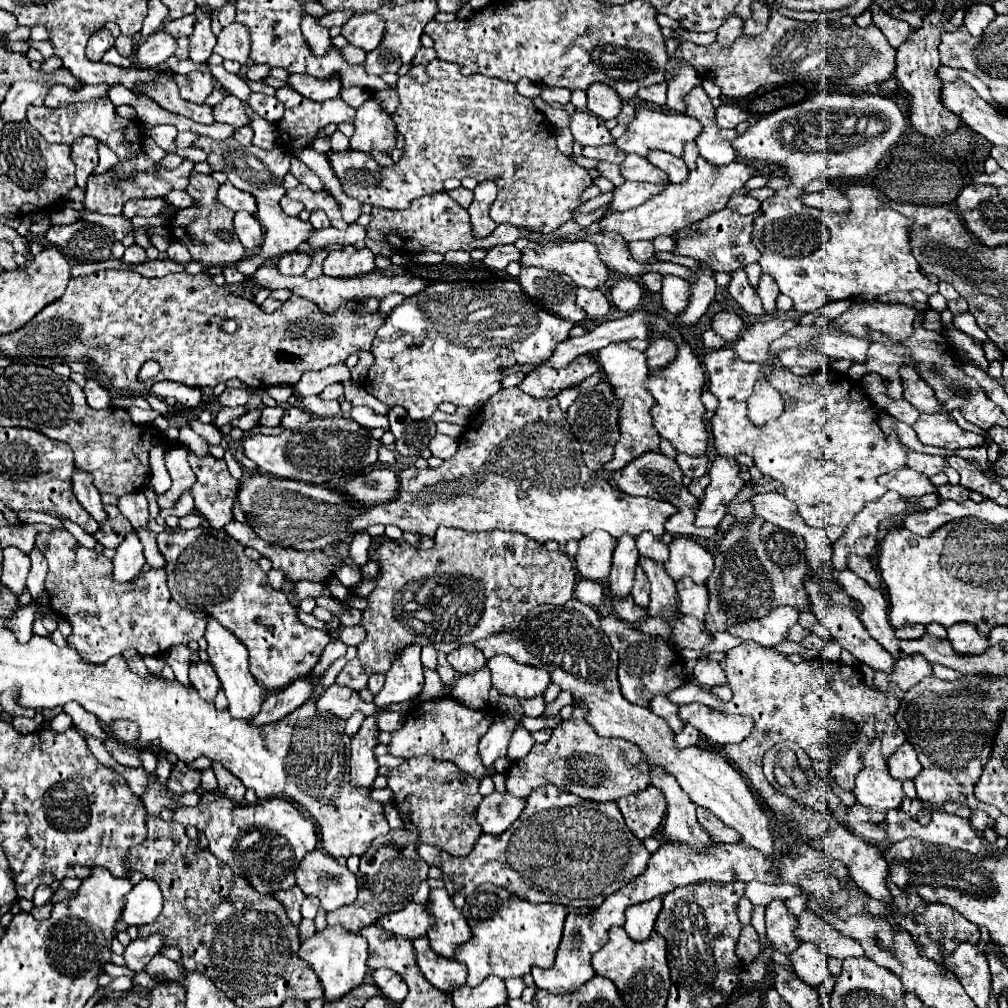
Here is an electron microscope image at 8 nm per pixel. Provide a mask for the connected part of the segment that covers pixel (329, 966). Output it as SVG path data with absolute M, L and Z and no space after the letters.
M326 926L320 932L314 932L312 938L306 938L298 950L300 958L304 958L312 970L318 974L324 986L324 1000L340 1000L352 988L360 986L366 974L366 958L368 958L368 942L360 932L344 930L342 926Z

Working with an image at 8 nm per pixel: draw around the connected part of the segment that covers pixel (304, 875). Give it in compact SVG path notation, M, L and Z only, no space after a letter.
M314 850L296 870L298 886L306 896L316 896L324 910L336 910L356 900L356 876L336 858Z

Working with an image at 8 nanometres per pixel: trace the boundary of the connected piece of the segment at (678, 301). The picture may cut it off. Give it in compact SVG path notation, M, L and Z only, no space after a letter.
M664 274L662 276L662 304L664 308L678 316L686 306L688 306L688 298L690 298L690 284L684 282L684 278L676 278L672 274Z

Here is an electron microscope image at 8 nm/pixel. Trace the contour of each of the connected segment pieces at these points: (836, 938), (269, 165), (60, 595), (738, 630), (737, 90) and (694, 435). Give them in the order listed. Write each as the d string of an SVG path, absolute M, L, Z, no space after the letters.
M804 910L798 916L796 938L798 938L798 942L816 944L830 958L844 960L848 956L864 956L864 950L862 950L862 946L856 940L844 936L830 922L826 922L818 914L812 914L812 910Z
M198 136L196 144L198 148L202 148L208 156L210 156L210 166L212 170L218 170L218 172L226 172L228 180L238 188L238 190L244 190L248 194L252 194L256 198L256 204L258 204L258 212L256 212L256 218L258 222L262 224L264 228L264 242L260 246L260 252L258 254L252 254L244 260L238 262L238 270L244 274L244 276L252 276L254 270L258 270L266 260L274 258L274 256L282 256L286 252L294 252L298 248L298 244L304 242L304 238L308 238L312 226L310 224L304 224L302 220L298 218L290 218L282 212L282 208L278 206L280 198L286 194L286 188L282 184L282 178L284 174L290 170L290 154L288 150L282 150L282 148L272 148L272 150L262 150L258 146L240 146L234 138L228 138L226 142L216 142L208 136Z
M68 530L36 534L36 548L40 548L40 552L48 560L46 590L50 594L52 610L72 624L72 634L68 636L68 646L74 648L86 662L102 664L116 654L124 654L126 650L136 650L142 656L146 656L146 654L160 656L160 654L166 654L176 644L196 642L198 638L204 636L206 614L200 610L198 612L184 610L176 604L176 600L170 596L170 590L166 586L166 570L164 568L150 570L126 584L114 582L112 580L112 562L104 554L98 554L96 550L80 546Z
M780 606L780 608L774 608L770 614L766 614L760 620L732 624L728 632L742 640L754 640L760 646L776 646L784 642L788 628L798 622L798 616L800 614L794 608Z
M776 12L760 36L742 36L726 48L720 48L718 42L710 46L684 42L672 30L660 28L664 38L674 38L678 44L674 58L664 66L666 82L674 78L678 62L684 62L690 64L702 80L714 82L728 98L748 96L760 86L784 82L822 82L864 88L888 80L896 66L894 48L874 24L860 28L856 24L842 26L840 22L798 22Z
M662 316L658 318L652 318L650 320L650 330L652 330L652 336L656 334L662 334L662 332L670 332L676 340L676 346L678 346L678 356L676 360L666 366L660 374L656 376L648 376L648 390L652 392L654 400L656 400L656 406L652 408L652 418L654 418L654 428L658 432L660 438L668 440L676 452L684 452L688 456L702 456L708 448L708 430L704 426L704 404L700 400L700 394L702 394L702 388L704 388L704 370L698 362L698 358L692 354L690 346L684 342L682 334Z

